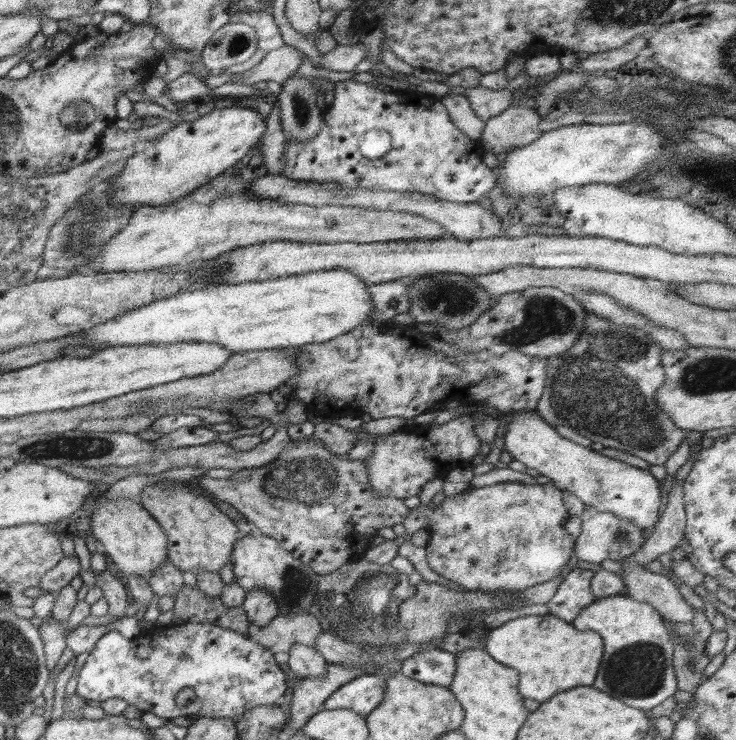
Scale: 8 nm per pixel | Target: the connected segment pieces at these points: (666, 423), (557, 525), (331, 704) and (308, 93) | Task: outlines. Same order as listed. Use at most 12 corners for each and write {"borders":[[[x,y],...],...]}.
{"borders":[[[586,311],[536,412],[664,465],[690,430],[655,394],[663,350]],[[500,482],[410,509],[385,566],[425,528],[428,567],[464,589],[560,577],[562,491]],[[361,674],[333,692],[324,709],[366,718],[382,704],[384,676]],[[291,75],[278,94],[288,138],[321,132],[311,77]]]}

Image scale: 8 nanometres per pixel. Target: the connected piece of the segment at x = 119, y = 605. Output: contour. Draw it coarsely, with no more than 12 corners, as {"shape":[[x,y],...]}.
{"shape":[[82,570],[78,576],[89,588],[103,591],[109,614],[124,617],[128,592],[108,570],[94,574]]}

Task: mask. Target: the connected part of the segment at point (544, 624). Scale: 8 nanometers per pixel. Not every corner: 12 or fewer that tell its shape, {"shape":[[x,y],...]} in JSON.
{"shape":[[550,613],[489,630],[485,651],[538,702],[592,686],[604,641]]}

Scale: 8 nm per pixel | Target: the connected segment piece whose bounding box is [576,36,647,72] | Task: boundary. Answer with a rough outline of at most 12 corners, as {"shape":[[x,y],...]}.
{"shape":[[646,37],[589,54],[576,72],[614,70],[639,55]]}

